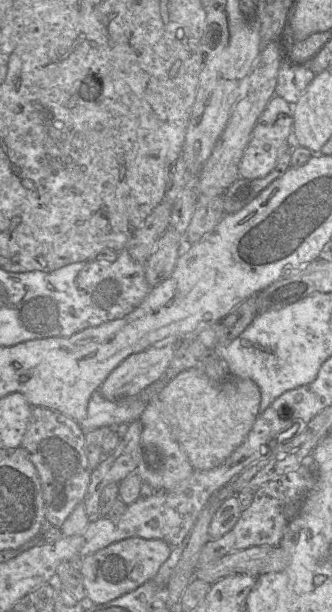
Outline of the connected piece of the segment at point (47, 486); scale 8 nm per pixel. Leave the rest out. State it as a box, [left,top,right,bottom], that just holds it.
[22,407,92,527]

